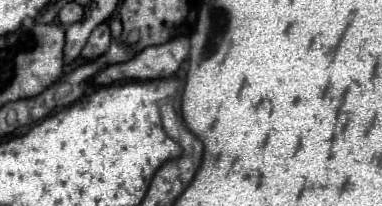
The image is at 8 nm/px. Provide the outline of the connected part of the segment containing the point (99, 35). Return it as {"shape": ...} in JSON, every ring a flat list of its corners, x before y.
{"shape":[[101,23,93,29,87,45,81,51,81,57,83,59,97,59,99,55,103,55,109,49,109,43,111,43,109,27,107,27,107,23]]}

